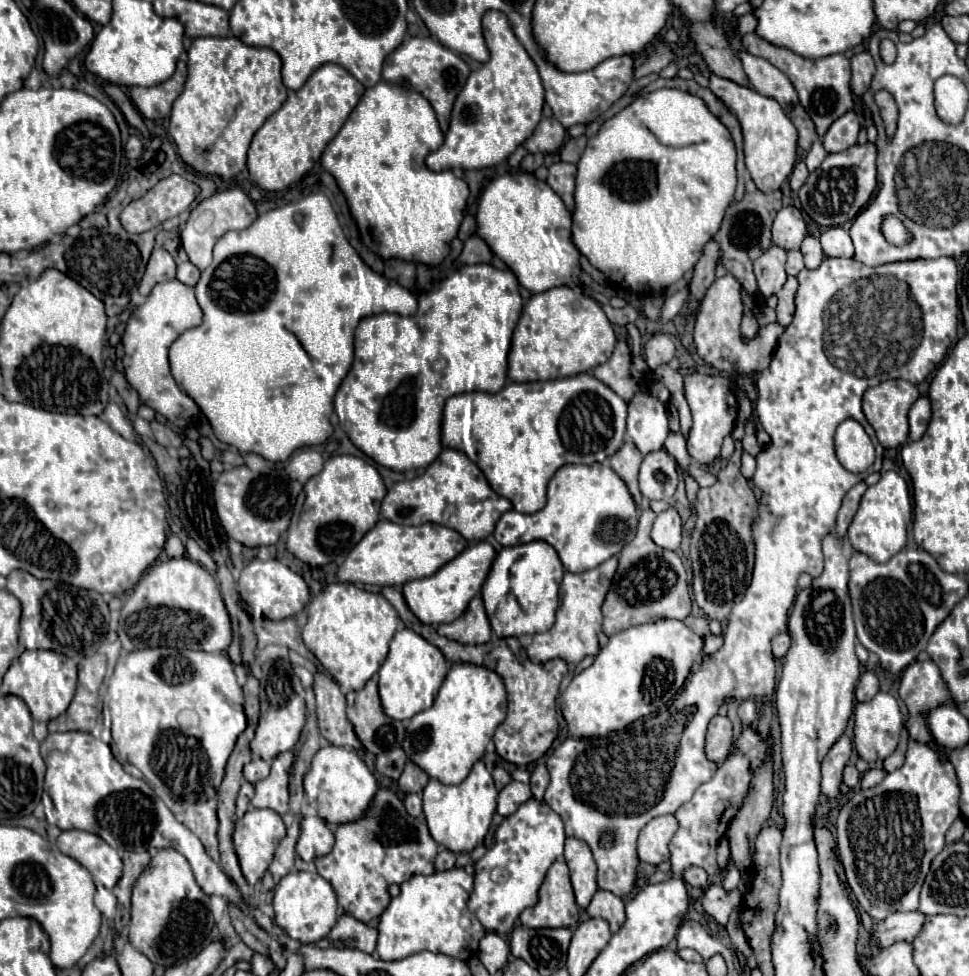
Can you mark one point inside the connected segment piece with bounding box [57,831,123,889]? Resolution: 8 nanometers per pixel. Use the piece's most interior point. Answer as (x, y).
(103, 862)

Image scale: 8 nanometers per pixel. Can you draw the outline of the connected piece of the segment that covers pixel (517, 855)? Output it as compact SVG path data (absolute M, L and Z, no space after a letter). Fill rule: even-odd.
M531 797L523 807L519 807L519 811L503 819L495 831L495 843L479 861L473 861L475 889L467 903L487 931L495 931L501 937L509 935L523 909L537 903L537 891L547 869L563 857L563 843L563 821L545 801Z

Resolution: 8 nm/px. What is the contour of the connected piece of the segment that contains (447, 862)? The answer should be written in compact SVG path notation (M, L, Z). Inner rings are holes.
M441 849L437 859L435 859L435 869L437 871L447 871L447 869L453 869L455 867L455 853L449 851L449 849Z

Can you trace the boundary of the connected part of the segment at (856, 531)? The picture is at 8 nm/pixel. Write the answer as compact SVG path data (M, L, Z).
M895 471L881 473L879 483L871 485L865 491L859 511L855 513L849 525L847 539L855 551L875 559L877 563L887 563L887 559L897 555L907 543L907 521L905 519L911 519L911 497L909 497L909 487L905 479L901 479Z

